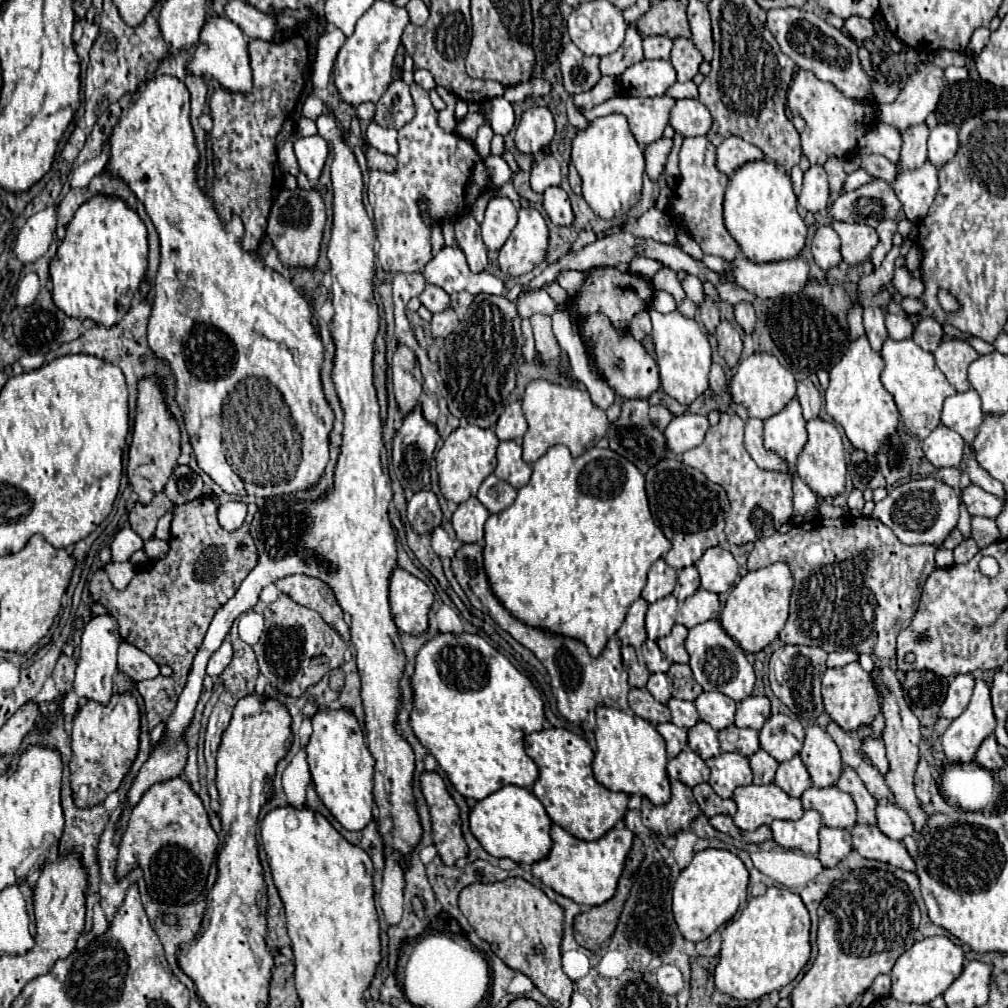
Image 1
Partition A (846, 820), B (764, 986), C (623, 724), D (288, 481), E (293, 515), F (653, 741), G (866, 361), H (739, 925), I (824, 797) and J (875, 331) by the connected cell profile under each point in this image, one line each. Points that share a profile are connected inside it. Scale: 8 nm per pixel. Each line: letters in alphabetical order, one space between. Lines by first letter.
A I
B H
C F
D
E
G
J

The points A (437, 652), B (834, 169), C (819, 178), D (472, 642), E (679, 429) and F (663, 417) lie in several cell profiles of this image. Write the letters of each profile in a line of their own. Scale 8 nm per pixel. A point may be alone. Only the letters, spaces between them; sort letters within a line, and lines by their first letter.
A D
B
C
E
F

